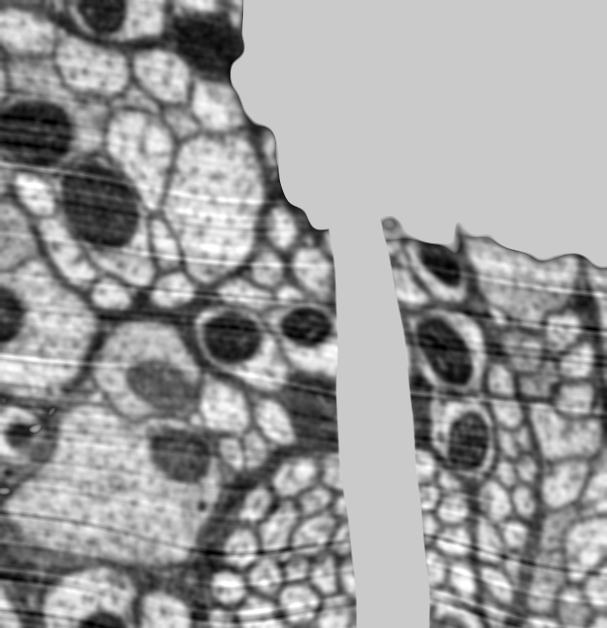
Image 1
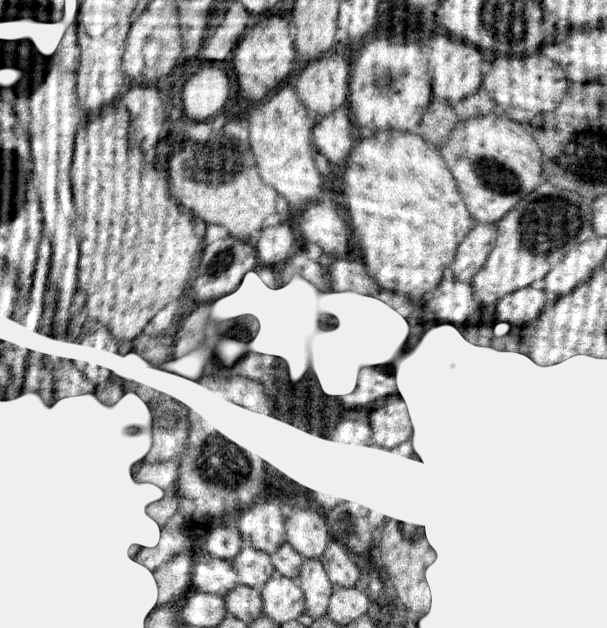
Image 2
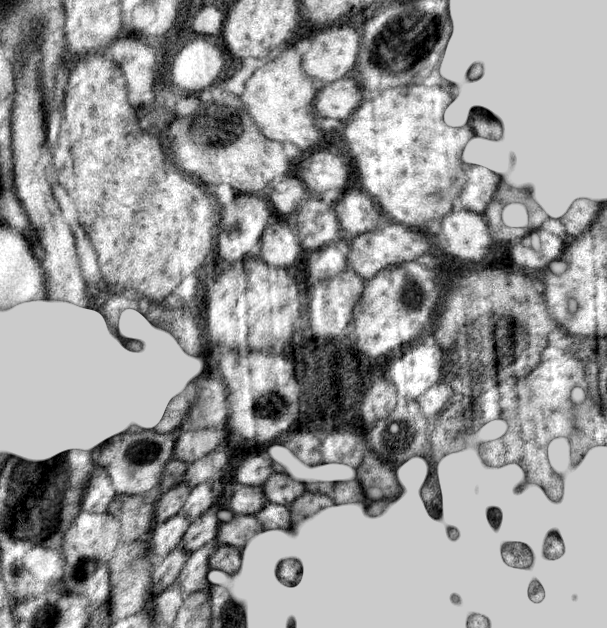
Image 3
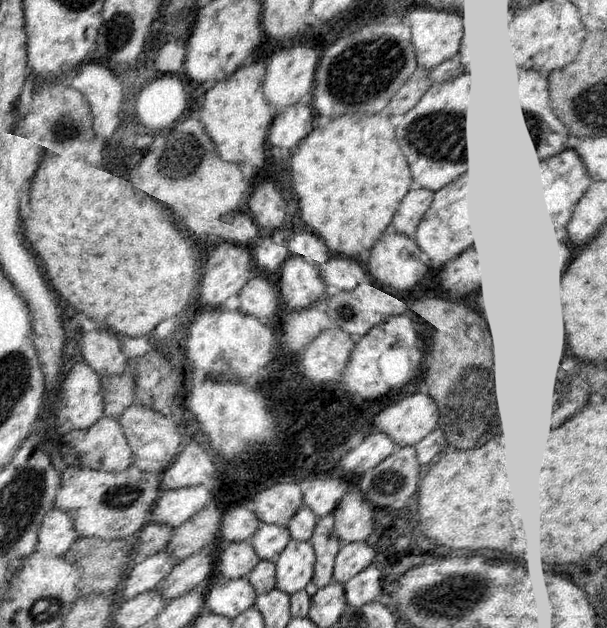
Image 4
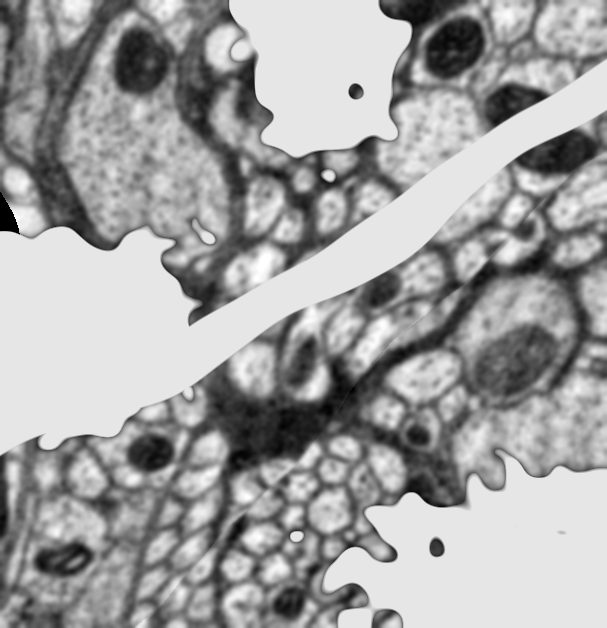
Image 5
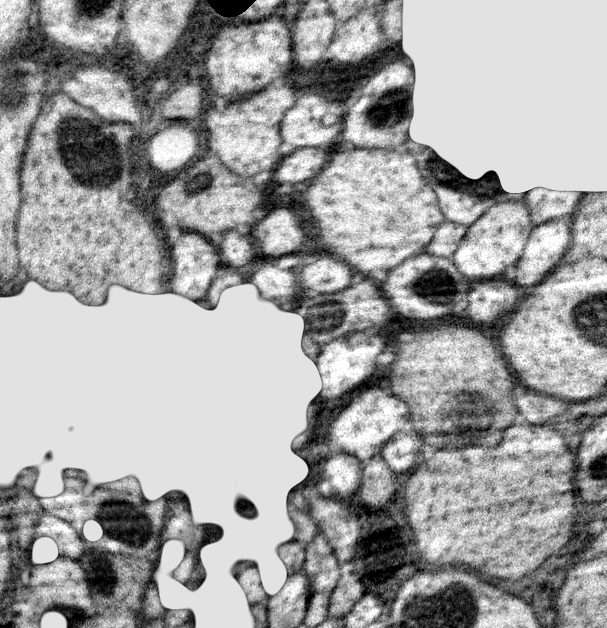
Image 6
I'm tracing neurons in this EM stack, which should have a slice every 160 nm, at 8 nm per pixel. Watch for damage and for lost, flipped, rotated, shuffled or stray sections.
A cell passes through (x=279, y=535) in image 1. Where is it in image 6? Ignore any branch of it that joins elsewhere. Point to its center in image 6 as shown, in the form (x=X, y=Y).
(x=320, y=568)

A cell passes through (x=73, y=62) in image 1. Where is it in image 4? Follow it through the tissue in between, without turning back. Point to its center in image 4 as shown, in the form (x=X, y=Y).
(x=546, y=35)

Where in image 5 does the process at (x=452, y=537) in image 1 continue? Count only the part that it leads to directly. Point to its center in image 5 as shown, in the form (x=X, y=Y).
(x=263, y=538)

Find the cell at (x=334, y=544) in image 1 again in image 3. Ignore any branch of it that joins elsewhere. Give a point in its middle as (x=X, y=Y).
(x=275, y=520)

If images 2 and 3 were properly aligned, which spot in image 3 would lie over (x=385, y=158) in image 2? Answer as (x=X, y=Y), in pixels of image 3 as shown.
(x=402, y=111)

